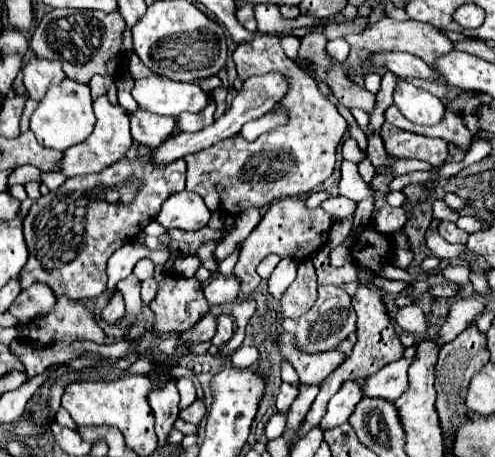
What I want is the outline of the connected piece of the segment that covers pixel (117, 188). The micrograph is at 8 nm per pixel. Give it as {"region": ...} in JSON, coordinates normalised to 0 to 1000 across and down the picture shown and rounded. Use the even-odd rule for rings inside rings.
{"region":[[[248,344],[248,352],[220,361],[204,379],[143,387],[119,414],[99,418],[95,427],[79,431],[63,449],[59,470],[46,484],[46,514],[55,527],[55,545],[59,545],[59,567],[42,597],[42,628],[51,632],[63,619],[83,615],[83,619],[99,624],[111,646],[139,646],[152,659],[192,654],[204,641],[212,641],[216,637],[216,597],[212,597],[216,567],[240,540],[269,527],[305,484],[313,484],[329,440],[345,422],[374,414],[374,379],[378,379],[378,361],[370,348],[349,352],[345,361],[281,361],[281,348],[261,352],[257,344]],[[139,457],[172,457],[168,505],[156,514],[160,527],[147,532],[147,514],[143,514],[143,540],[160,540],[160,554],[143,575],[139,575]]]}

